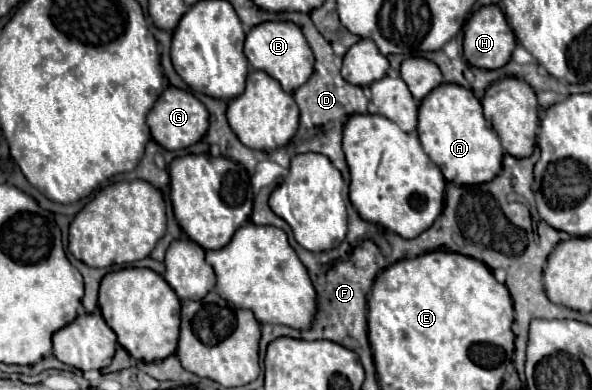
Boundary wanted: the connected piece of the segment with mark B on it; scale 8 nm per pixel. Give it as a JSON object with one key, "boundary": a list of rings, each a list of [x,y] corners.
{"boundary":[[[266,21],[252,27],[244,41],[244,55],[254,69],[266,71],[272,79],[276,79],[286,93],[294,93],[302,83],[308,81],[314,69],[314,55],[302,31],[292,21]]]}

